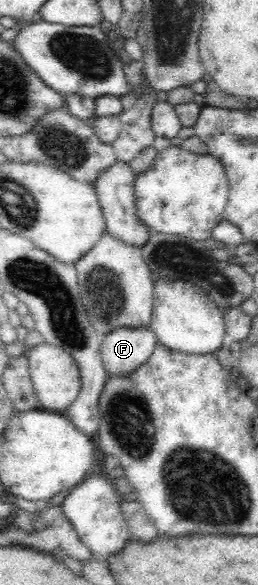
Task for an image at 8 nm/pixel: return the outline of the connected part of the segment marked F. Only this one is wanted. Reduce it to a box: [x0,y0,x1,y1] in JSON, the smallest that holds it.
[100,327,158,375]

